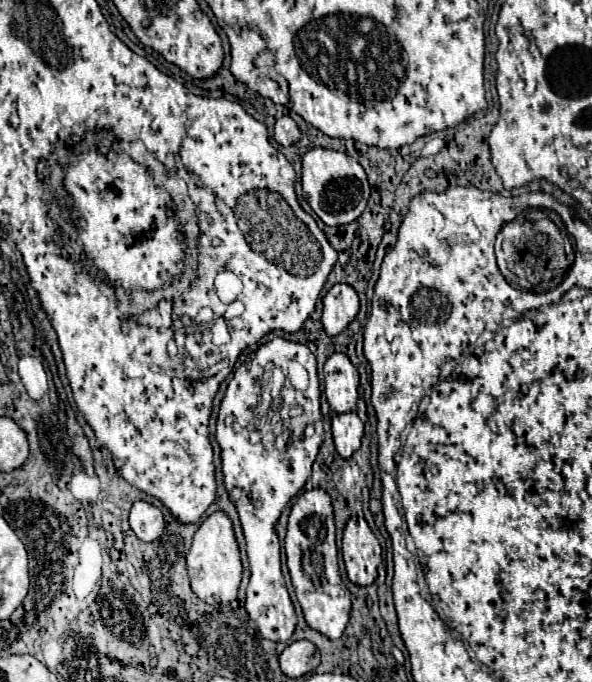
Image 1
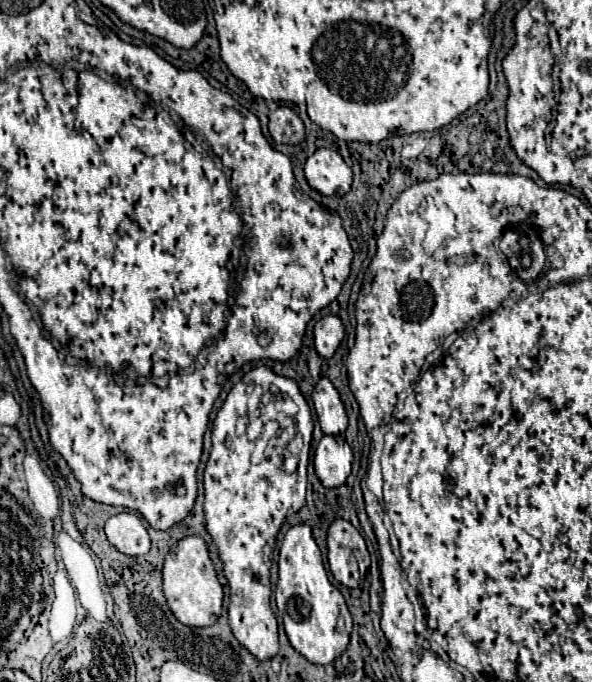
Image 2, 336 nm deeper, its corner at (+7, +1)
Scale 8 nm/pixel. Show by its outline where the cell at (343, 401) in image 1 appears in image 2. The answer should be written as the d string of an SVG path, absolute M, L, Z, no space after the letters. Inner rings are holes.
M321 378L313 390L313 404L321 430L331 436L343 436L347 428L347 414L337 388L329 378Z

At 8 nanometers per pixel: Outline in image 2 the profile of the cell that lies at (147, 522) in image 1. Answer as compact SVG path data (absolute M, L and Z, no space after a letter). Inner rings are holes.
M123 512L117 516L111 516L105 522L105 534L109 542L123 554L129 556L141 556L149 552L149 534L135 514Z

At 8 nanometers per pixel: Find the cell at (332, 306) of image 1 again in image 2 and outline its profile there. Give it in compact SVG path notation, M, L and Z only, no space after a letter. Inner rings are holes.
M327 314L315 324L315 348L321 358L331 358L345 336L345 326L339 316Z

